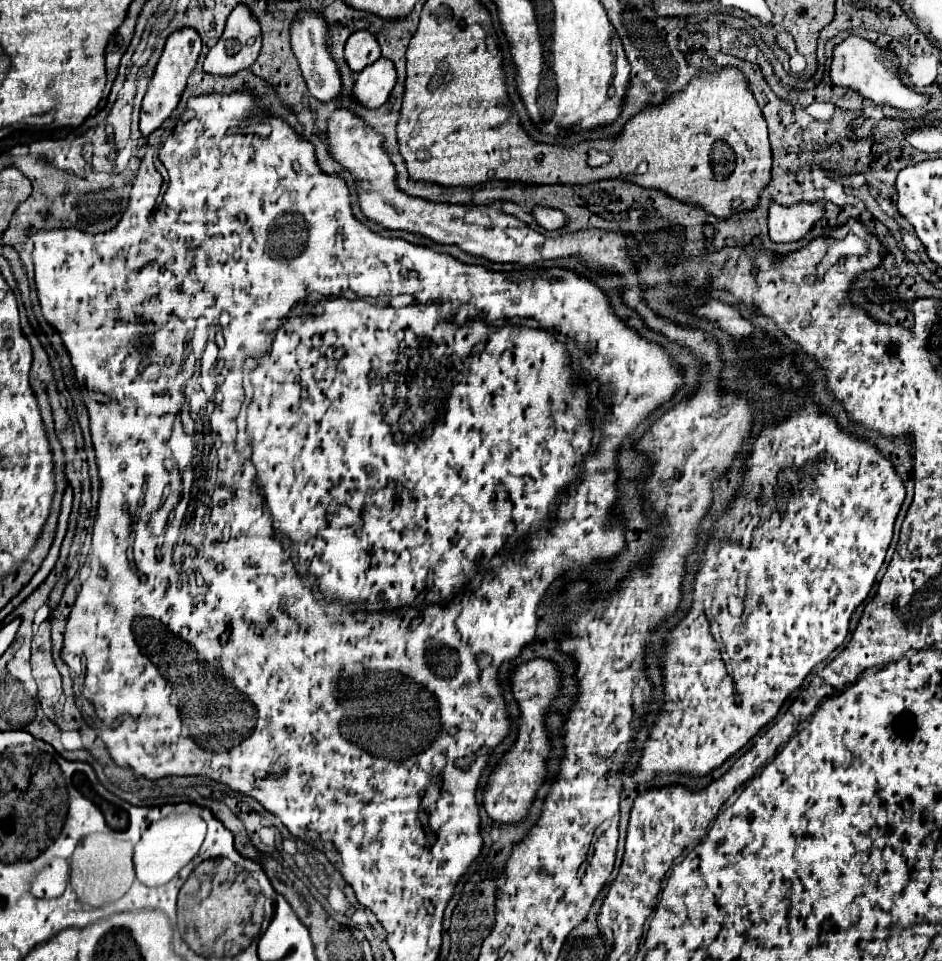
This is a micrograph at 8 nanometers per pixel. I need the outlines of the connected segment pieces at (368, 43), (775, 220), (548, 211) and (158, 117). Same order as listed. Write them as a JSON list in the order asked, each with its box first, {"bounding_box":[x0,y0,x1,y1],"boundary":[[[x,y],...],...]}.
[{"bounding_box":[345,31,381,73],"boundary":[[[369,31],[353,33],[345,43],[345,59],[355,73],[363,71],[367,65],[375,63],[379,57],[381,57],[379,43]]]},{"bounding_box":[767,203,817,243],"boundary":[[[799,203],[791,207],[783,205],[769,205],[767,223],[769,233],[775,243],[787,243],[801,239],[813,223],[817,223],[817,205],[813,203]]]},{"bounding_box":[531,207,565,229],"boundary":[[[533,207],[531,215],[543,229],[559,229],[565,225],[565,215],[561,211],[555,211],[551,207]]]},{"bounding_box":[141,27,201,135],"boundary":[[[185,27],[185,29],[179,29],[179,31],[169,35],[165,49],[163,49],[163,55],[155,67],[149,89],[147,89],[145,99],[143,99],[143,107],[141,107],[141,133],[143,135],[151,135],[155,129],[159,129],[161,123],[179,105],[179,99],[187,87],[187,79],[193,73],[199,55],[201,55],[201,37],[195,29]]]}]

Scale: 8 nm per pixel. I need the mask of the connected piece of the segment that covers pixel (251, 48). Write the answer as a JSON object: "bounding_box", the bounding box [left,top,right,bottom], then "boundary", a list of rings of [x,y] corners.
{"bounding_box":[203,3,261,75],"boundary":[[[239,3],[225,25],[217,45],[207,53],[203,69],[211,75],[233,75],[249,69],[261,49],[261,27],[251,9]]]}

